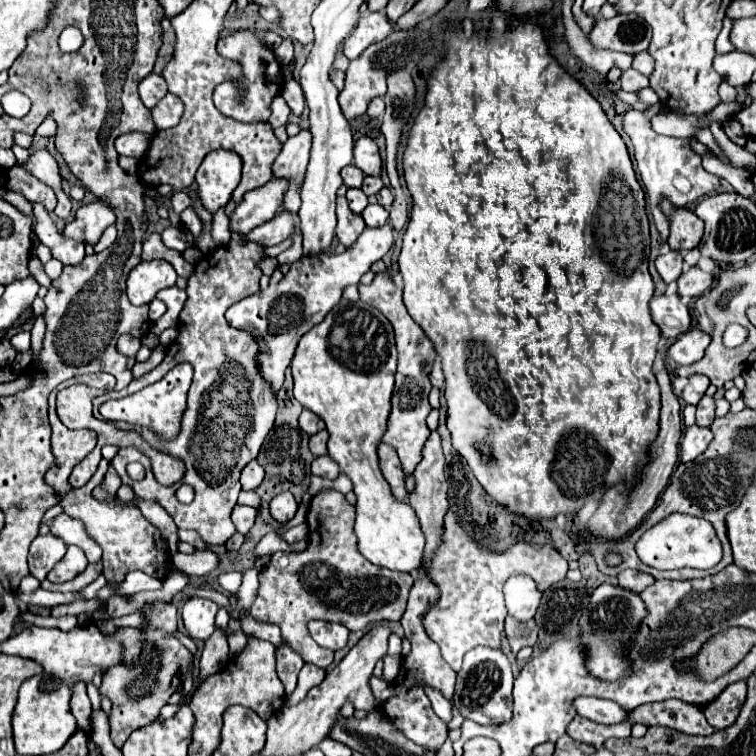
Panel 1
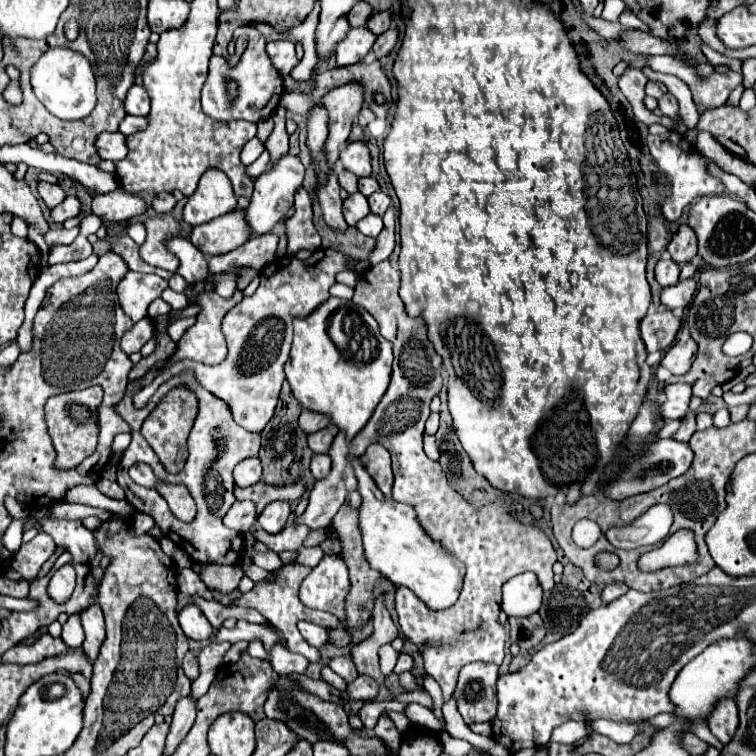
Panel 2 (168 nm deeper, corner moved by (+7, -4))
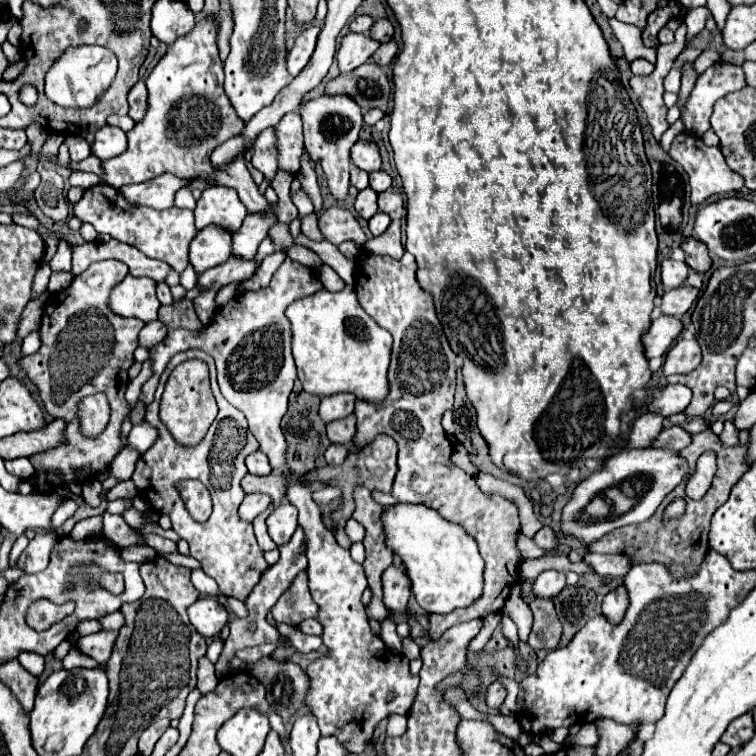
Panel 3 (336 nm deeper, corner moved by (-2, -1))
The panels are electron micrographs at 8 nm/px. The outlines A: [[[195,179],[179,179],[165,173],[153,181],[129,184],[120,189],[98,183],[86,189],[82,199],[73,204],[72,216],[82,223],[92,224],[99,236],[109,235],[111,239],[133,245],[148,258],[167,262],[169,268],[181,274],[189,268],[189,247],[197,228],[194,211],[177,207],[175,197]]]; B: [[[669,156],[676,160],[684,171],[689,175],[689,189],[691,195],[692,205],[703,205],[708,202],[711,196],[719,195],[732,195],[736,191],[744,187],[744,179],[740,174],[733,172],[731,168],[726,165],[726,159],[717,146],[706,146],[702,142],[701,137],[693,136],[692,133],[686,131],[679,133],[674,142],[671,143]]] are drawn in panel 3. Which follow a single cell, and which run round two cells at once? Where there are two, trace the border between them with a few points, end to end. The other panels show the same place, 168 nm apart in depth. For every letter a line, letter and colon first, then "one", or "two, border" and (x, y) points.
A: two, border (119, 189), (121, 195), (129, 203), (148, 205), (154, 209), (164, 209), (175, 205)
B: one

